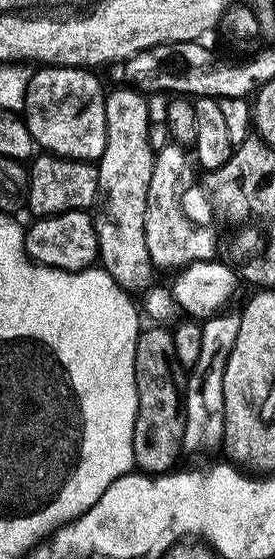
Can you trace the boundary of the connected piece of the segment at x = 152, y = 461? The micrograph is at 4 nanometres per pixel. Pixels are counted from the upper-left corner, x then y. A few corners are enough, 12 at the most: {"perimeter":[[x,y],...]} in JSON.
{"perimeter":[[173,333],[136,344],[134,465],[169,474],[183,457],[184,367]]}

